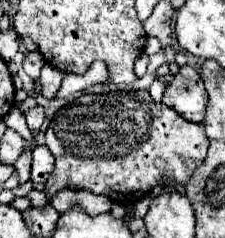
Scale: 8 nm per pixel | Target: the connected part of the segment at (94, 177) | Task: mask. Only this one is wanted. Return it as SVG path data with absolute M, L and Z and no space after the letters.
M116 90L108 94L84 94L62 106L46 130L46 146L56 158L56 168L46 182L46 196L52 198L58 190L74 186L78 190L108 196L122 206L132 206L148 196L154 186L160 186L164 178L172 178L176 184L186 186L194 170L206 158L208 136L202 122L188 122L172 108L152 102L148 90Z

